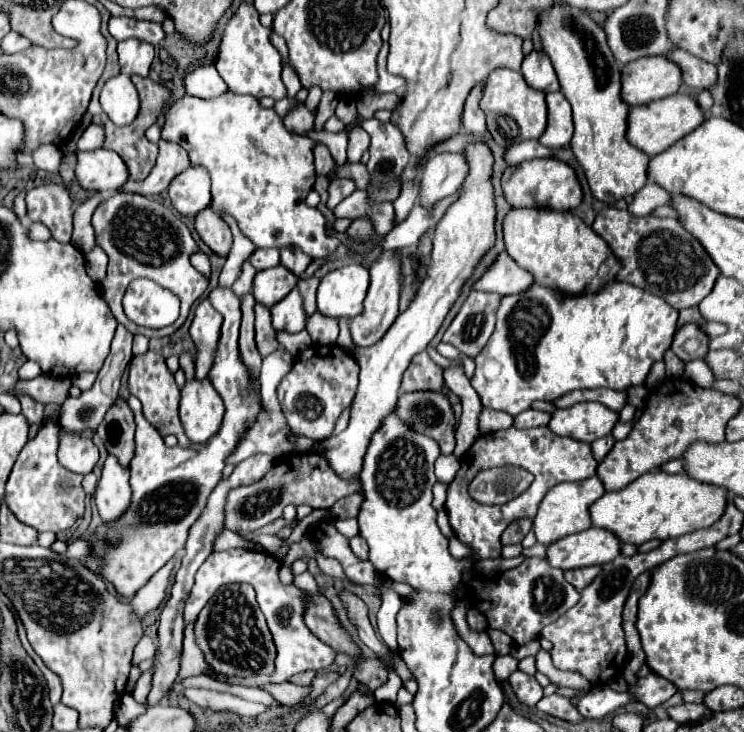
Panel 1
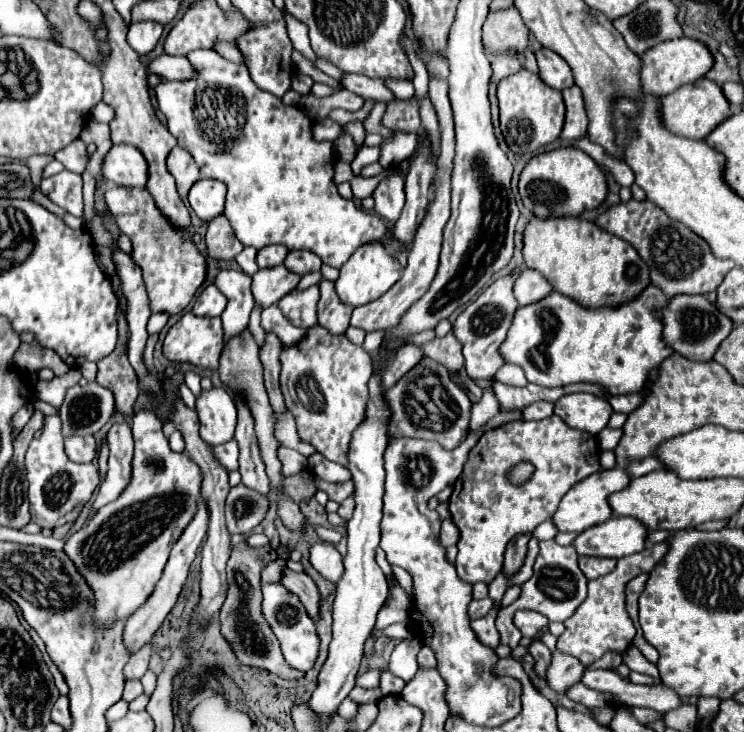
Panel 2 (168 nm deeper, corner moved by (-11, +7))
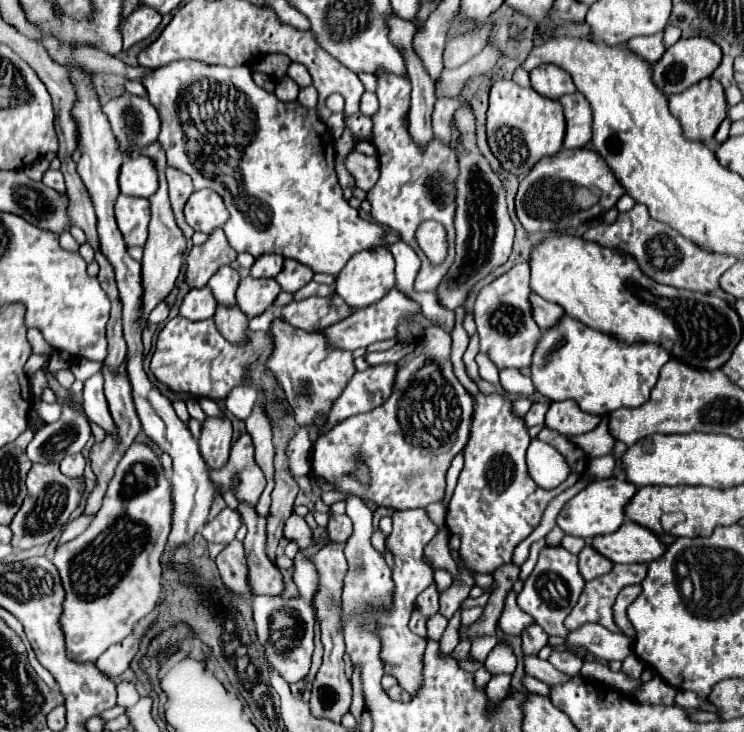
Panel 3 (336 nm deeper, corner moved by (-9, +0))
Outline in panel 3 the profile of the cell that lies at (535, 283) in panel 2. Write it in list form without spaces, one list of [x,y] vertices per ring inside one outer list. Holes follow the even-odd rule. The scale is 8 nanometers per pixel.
[[[536,293],[530,297],[530,303],[532,303],[532,311],[534,311],[534,321],[544,331],[550,329],[550,327],[554,327],[554,323],[558,323],[558,319],[564,317],[562,307],[558,307],[556,303],[550,303],[546,299],[542,299]]]

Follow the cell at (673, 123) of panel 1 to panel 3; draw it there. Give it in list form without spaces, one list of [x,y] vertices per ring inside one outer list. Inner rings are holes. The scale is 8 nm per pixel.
[[[714,77],[698,81],[694,87],[670,95],[670,113],[680,119],[684,137],[710,143],[718,125],[726,119],[724,87]]]

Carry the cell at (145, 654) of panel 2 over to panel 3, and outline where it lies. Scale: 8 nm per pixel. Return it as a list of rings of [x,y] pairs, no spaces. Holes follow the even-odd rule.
[[[120,683],[118,685],[118,701],[116,701],[116,705],[132,707],[134,703],[138,703],[138,699],[140,699],[140,695],[138,695],[138,691],[136,691],[136,687],[132,683]]]

